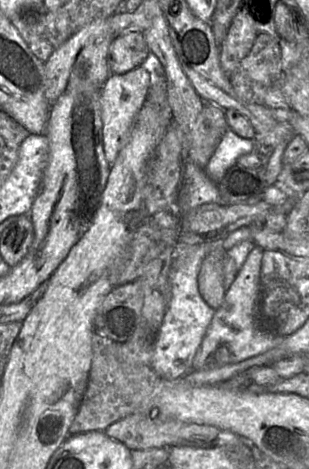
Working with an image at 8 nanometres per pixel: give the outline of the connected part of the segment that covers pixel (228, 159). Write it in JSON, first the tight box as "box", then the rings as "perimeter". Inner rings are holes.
{"box":[205,129,254,184],"perimeter":[[[227,129],[205,169],[207,177],[218,184],[225,173],[237,164],[237,159],[250,152],[254,152],[254,140]]]}

